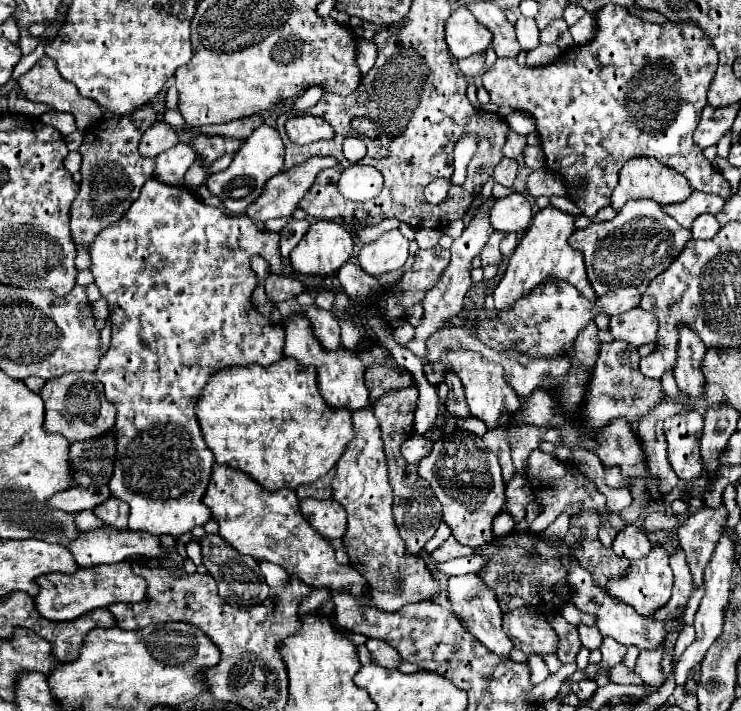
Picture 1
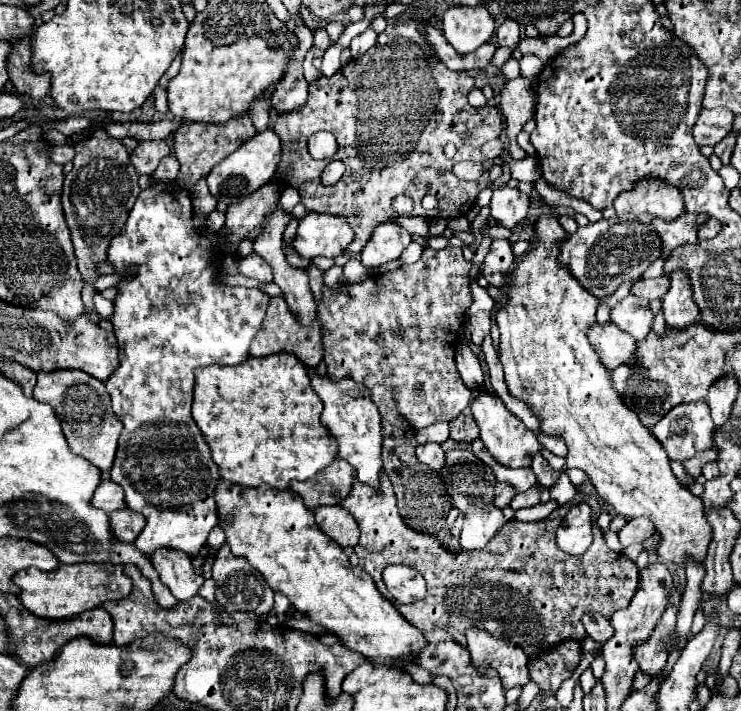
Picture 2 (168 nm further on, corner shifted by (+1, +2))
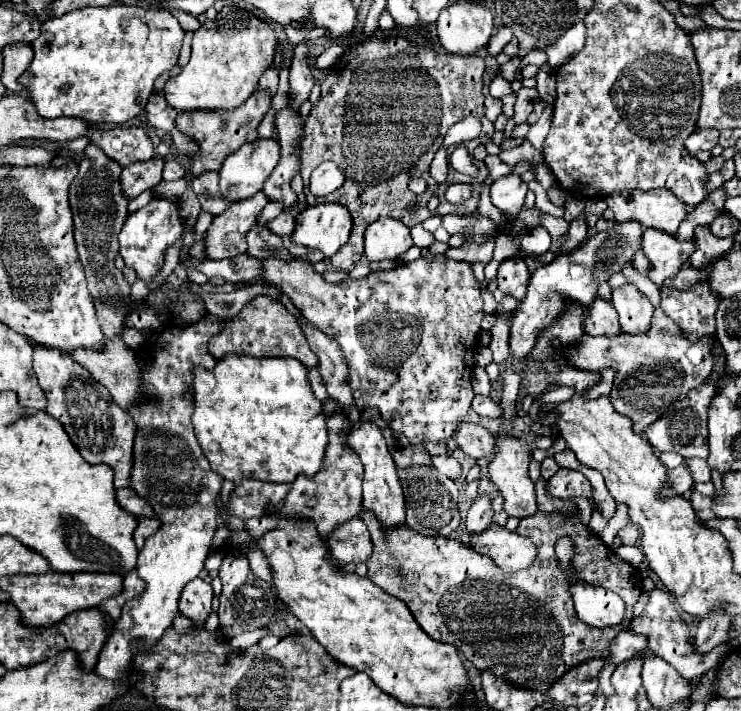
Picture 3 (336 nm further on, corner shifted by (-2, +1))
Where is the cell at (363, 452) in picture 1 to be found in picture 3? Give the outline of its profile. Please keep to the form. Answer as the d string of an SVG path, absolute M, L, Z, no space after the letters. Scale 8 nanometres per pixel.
M361 512L361 520L367 524L373 540L373 554L369 556L367 564L367 578L383 588L387 594L401 598L413 612L413 618L419 622L419 626L437 642L453 644L479 672L491 670L497 678L505 678L515 688L525 688L533 692L547 694L549 688L569 670L577 664L583 664L591 658L603 658L609 656L609 640L619 632L619 628L593 628L585 622L581 622L575 614L573 602L567 592L567 578L561 572L557 558L555 558L555 542L561 536L573 538L573 526L575 526L575 538L583 538L583 542L575 542L575 556L573 556L573 568L577 570L577 578L613 590L621 596L621 600L627 606L627 614L633 610L635 602L641 596L641 574L631 564L625 564L615 552L611 552L599 536L585 530L579 516L577 518L565 518L559 512L545 514L537 512L537 516L523 518L519 522L519 534L527 536L535 542L539 554L531 568L521 572L501 572L495 568L493 560L485 560L479 552L473 548L461 544L459 540L443 538L443 536L421 536L409 526L399 526L391 530L383 530L381 524L373 518L369 512Z

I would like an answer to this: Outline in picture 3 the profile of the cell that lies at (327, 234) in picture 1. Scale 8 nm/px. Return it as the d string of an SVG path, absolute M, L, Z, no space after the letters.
M335 202L307 206L297 214L291 240L295 244L317 248L331 258L347 240L353 220L349 210Z

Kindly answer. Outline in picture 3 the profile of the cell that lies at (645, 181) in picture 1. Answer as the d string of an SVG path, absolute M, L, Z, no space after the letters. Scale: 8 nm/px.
M613 192L605 198L609 210L615 214L615 222L637 220L645 228L657 228L671 236L677 234L681 220L687 216L685 204L671 192Z

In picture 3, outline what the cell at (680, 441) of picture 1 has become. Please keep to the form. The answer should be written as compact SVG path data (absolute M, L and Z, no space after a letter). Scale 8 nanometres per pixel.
M703 384L701 388L693 388L693 392L689 392L685 400L679 400L677 404L673 404L673 408L669 412L665 412L661 418L657 418L643 432L643 436L659 452L675 452L675 454L681 454L683 458L695 458L695 456L707 458L709 446L705 444L705 436L707 436L705 424L707 424L707 410L709 410L713 396L715 396L713 384Z

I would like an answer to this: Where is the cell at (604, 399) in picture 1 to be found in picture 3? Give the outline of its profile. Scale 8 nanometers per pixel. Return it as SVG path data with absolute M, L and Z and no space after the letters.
M597 296L597 300L593 300L593 304L589 304L585 308L583 328L589 336L603 336L603 334L617 336L617 334L621 334L621 328L617 324L617 312L615 312L613 304L603 300L601 296Z

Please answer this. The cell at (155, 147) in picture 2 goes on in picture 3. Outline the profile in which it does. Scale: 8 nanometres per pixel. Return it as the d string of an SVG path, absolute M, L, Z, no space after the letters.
M161 158L125 166L121 172L121 192L125 192L129 200L133 200L141 192L153 190L161 182L161 170L163 170Z

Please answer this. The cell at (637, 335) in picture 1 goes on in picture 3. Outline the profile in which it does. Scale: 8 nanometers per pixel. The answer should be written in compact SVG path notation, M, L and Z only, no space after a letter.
M623 284L619 288L613 288L611 304L617 310L623 332L641 334L649 328L653 306L649 298L643 292L639 292L633 284Z

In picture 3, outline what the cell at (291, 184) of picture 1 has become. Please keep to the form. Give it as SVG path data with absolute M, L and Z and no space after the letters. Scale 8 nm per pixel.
M257 192L257 196L241 200L223 214L215 216L205 236L205 258L221 260L245 254L247 252L245 234L255 224L257 216L261 214L267 202L269 198L263 192Z

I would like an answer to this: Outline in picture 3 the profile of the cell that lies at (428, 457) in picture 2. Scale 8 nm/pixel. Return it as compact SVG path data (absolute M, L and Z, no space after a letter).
M443 454L443 456L433 456L433 466L443 472L445 476L449 476L451 480L457 480L461 476L461 464L449 456L449 454Z

